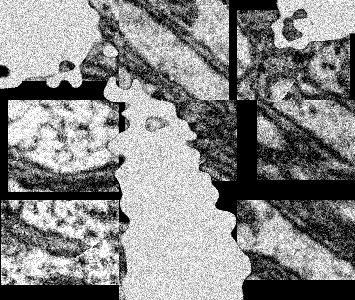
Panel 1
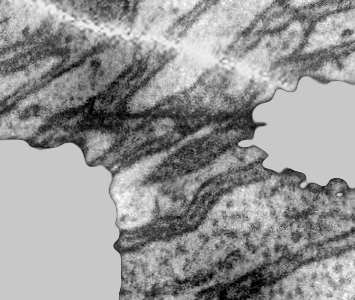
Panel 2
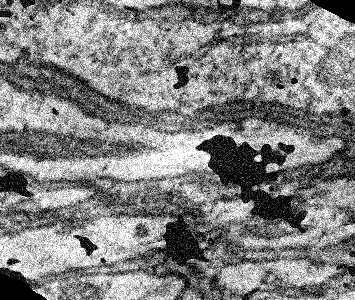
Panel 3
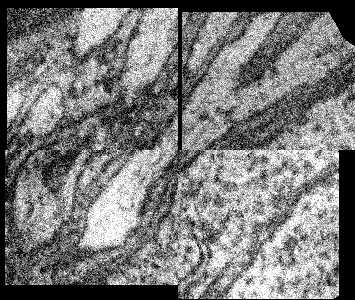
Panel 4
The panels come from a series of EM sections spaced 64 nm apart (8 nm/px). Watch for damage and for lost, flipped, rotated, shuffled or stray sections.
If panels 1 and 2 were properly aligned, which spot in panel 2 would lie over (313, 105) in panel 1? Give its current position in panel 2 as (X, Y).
(75, 88)

